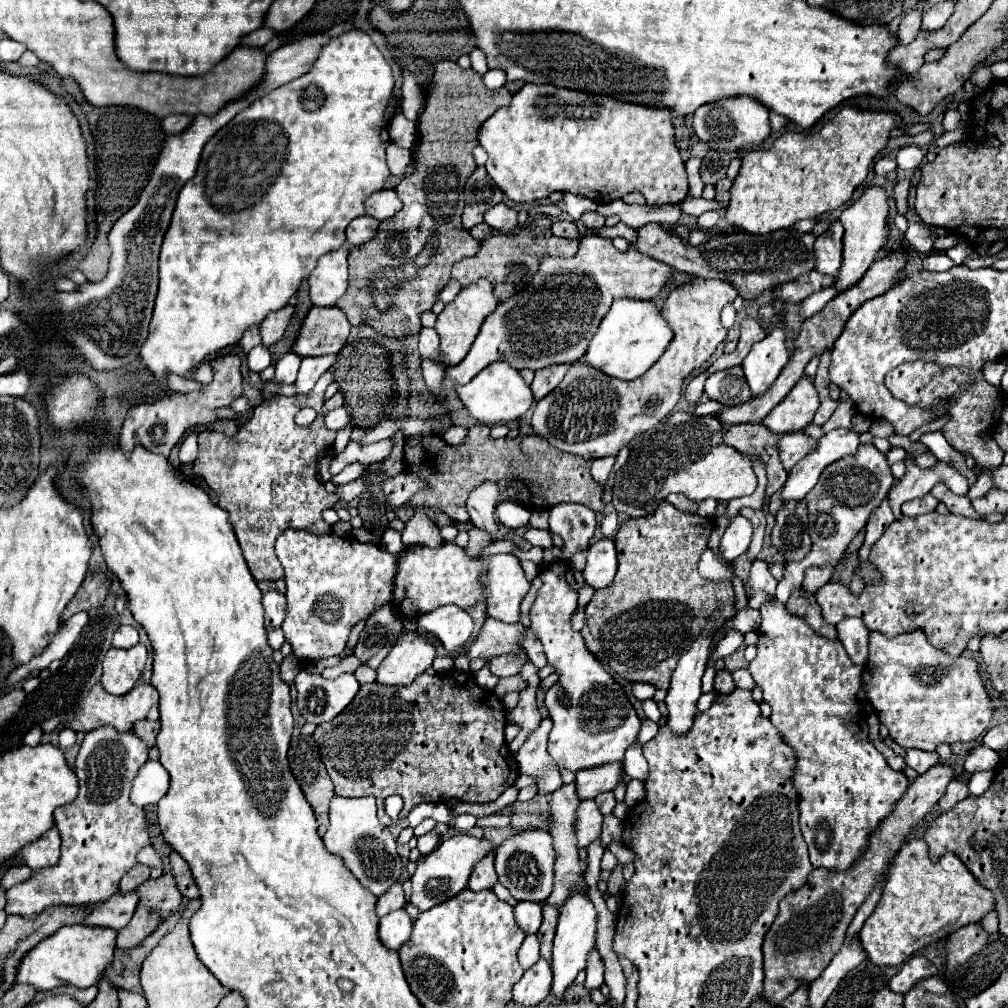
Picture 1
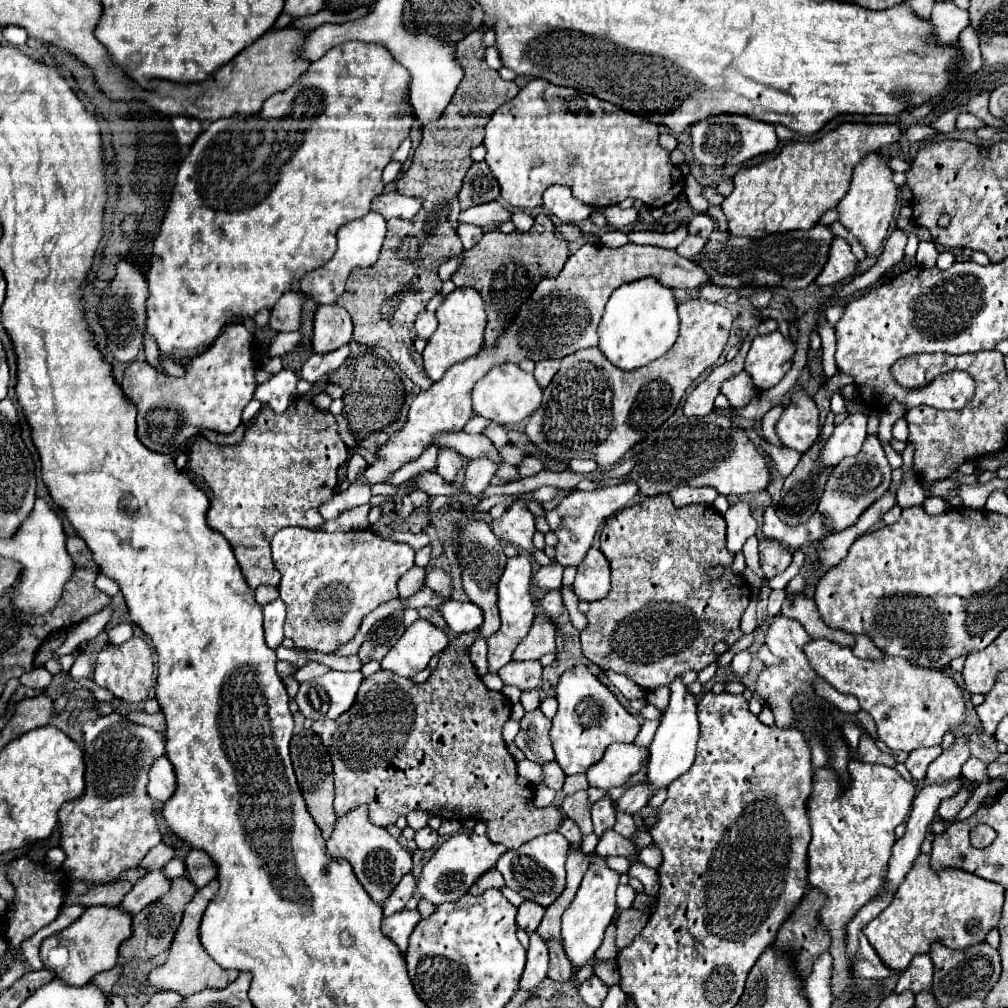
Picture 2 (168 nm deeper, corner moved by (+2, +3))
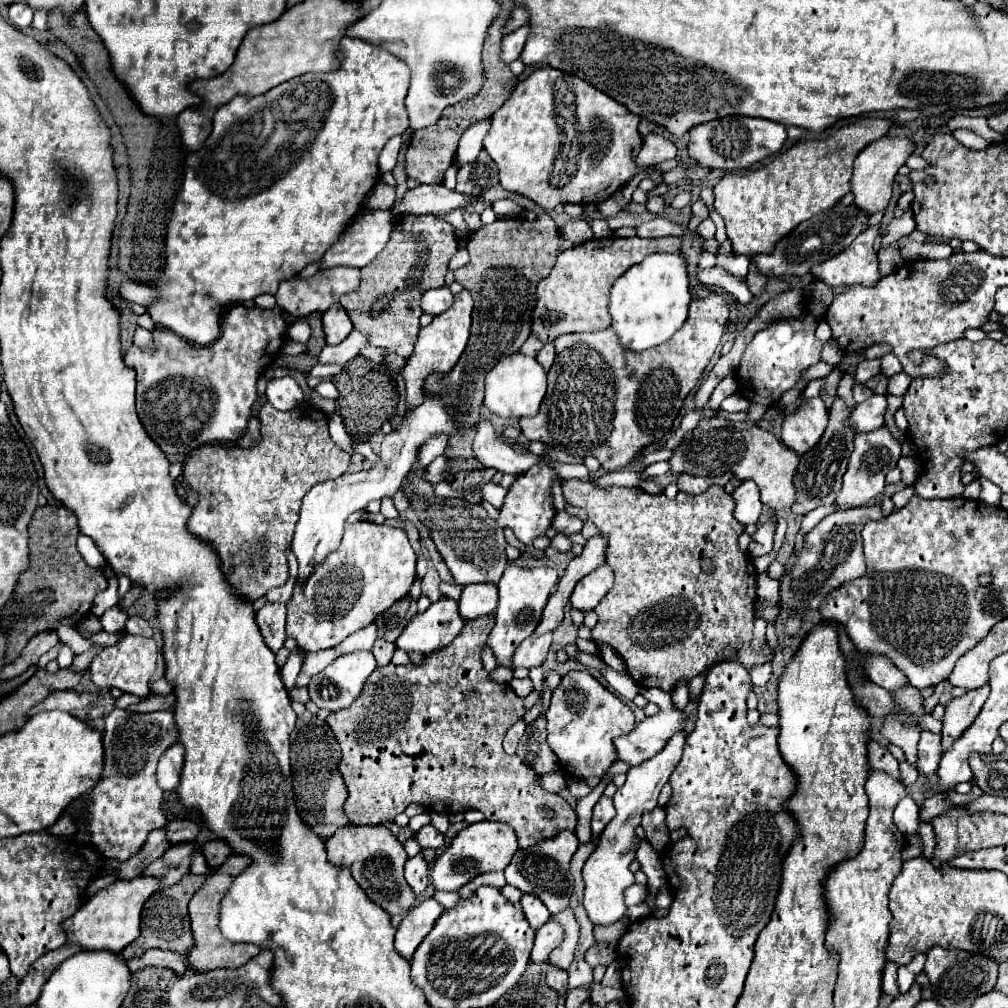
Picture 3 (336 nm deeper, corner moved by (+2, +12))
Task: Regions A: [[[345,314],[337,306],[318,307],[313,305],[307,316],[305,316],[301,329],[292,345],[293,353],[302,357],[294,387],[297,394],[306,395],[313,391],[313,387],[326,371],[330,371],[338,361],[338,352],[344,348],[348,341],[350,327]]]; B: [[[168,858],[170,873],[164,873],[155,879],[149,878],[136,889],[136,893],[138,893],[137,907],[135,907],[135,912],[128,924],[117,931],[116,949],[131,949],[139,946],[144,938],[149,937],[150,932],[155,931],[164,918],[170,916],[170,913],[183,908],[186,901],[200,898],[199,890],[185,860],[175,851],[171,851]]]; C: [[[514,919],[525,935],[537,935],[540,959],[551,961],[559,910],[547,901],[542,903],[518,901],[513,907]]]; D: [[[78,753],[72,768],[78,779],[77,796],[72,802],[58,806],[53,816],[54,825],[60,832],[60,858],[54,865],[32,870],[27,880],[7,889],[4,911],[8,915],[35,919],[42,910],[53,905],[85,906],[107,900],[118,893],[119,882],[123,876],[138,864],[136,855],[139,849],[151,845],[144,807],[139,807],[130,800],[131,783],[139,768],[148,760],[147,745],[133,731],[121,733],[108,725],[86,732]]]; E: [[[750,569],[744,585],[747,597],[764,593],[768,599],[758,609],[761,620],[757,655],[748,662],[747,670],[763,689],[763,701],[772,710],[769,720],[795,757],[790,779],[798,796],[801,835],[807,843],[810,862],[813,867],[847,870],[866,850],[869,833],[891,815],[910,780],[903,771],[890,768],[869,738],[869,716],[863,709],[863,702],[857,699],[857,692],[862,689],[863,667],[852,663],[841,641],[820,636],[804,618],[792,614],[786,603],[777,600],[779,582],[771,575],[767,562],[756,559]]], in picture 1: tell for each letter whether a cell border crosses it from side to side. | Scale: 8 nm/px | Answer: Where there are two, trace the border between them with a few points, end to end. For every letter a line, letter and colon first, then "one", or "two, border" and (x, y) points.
A: two, border (337, 355), (325, 354), (302, 357)
B: two, border (170, 872), (178, 892), (186, 900)
C: two, border (542, 903), (541, 920), (536, 932), (537, 934)
D: one
E: one

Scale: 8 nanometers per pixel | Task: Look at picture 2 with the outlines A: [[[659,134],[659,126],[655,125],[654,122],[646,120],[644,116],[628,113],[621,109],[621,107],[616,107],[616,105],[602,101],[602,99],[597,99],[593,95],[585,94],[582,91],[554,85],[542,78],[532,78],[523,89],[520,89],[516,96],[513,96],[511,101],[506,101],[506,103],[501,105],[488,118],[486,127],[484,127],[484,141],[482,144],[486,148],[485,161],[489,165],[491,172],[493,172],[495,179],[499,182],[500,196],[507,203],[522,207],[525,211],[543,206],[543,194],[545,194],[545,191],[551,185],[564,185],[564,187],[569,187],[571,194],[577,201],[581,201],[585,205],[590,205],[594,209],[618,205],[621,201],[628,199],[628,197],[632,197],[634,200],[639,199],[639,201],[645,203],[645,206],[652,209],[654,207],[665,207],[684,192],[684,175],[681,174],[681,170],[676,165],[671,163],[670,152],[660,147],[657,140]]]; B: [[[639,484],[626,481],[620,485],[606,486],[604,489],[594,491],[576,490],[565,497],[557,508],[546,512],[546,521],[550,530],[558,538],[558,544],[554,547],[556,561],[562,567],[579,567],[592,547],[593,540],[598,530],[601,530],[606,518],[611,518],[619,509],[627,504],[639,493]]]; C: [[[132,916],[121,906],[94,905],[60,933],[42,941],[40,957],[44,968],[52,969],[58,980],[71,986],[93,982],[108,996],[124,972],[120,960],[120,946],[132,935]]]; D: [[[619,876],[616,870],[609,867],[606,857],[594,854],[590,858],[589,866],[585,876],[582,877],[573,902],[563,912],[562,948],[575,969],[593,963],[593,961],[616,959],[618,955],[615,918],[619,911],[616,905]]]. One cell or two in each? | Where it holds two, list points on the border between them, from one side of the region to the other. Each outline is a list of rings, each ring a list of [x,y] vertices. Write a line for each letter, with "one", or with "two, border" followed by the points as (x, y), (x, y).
A: one
B: one
C: two, border (120, 960), (112, 968), (99, 972), (92, 981)
D: two, border (614, 923), (604, 931), (602, 940), (594, 951), (594, 960)

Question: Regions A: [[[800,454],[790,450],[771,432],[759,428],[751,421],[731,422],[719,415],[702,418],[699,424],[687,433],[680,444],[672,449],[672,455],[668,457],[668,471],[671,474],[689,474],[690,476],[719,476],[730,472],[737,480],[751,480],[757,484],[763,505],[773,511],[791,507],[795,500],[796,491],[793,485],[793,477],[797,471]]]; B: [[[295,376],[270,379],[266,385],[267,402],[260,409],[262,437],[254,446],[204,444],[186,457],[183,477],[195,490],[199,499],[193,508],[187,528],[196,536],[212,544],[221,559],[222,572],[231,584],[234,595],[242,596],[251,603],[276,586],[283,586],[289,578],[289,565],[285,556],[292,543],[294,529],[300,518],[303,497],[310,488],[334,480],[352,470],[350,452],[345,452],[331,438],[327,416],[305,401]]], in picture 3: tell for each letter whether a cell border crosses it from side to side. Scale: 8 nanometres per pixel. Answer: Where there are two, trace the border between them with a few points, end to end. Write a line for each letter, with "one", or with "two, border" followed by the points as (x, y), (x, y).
A: one
B: two, border (267, 401), (281, 410), (290, 409), (298, 403), (305, 402)

